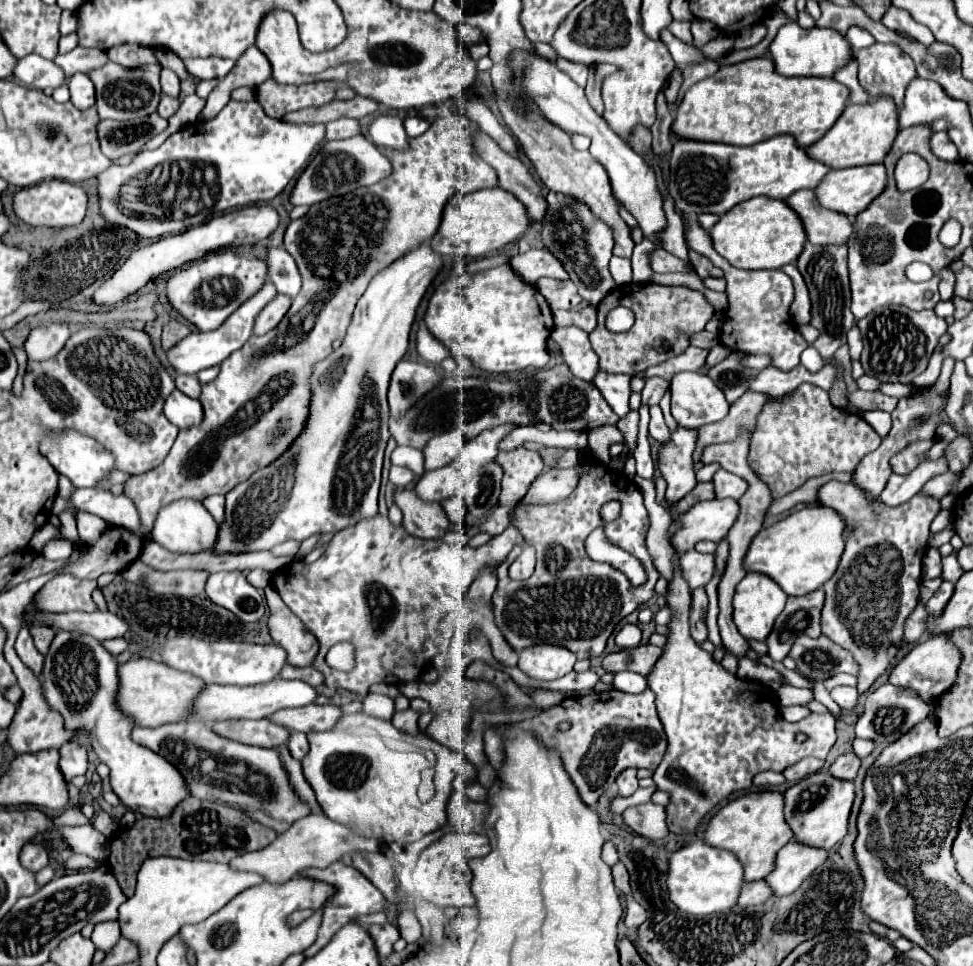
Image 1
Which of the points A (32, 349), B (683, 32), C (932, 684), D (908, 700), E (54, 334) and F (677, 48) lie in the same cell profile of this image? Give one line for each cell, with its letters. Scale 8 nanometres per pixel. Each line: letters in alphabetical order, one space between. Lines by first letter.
A E
B
C
D
F

